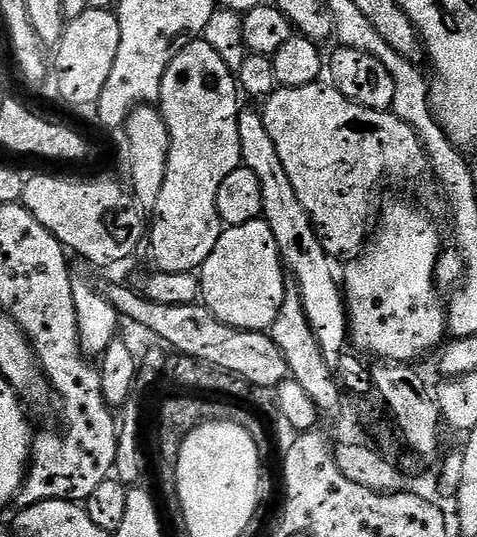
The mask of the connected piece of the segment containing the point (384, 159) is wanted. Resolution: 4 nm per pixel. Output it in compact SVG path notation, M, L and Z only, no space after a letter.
M315 83L304 87L292 87L291 89L285 87L275 88L271 97L265 98L263 105L266 106L261 106L260 112L264 127L268 127L268 135L272 135L272 143L276 143L276 155L280 155L280 163L284 163L284 171L288 171L288 180L292 182L292 187L296 190L296 199L300 199L304 211L308 211L308 219L312 219L312 227L318 238L321 239L324 251L331 259L338 259L338 257L349 259L362 252L368 238L371 236L372 222L376 217L374 204L378 201L378 188L385 181L391 181L392 184L398 185L401 181L420 180L425 173L428 173L428 162L426 152L416 135L416 131L412 131L412 127L408 127L408 123L401 121L393 111L376 111L368 107L360 107L346 98L340 90L334 88L333 84L322 84Z

